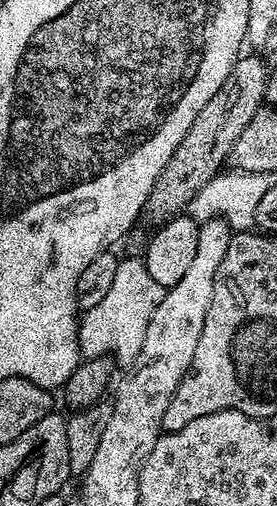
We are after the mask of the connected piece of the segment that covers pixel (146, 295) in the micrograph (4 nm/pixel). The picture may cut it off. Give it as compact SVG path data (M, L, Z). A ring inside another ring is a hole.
M123 258L116 269L112 289L108 289L108 294L81 316L78 324L78 347L82 351L82 359L109 357L119 364L122 362L122 365L133 363L140 353L140 345L144 345L148 321L156 305L160 305L163 294L163 287L156 285L141 258Z

